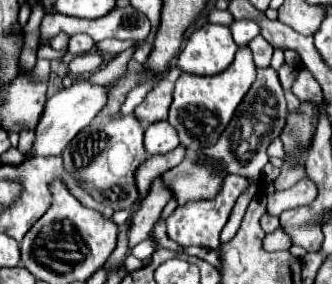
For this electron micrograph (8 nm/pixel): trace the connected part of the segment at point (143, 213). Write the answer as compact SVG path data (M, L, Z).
M163 177L153 179L149 193L141 199L139 209L131 217L131 223L127 229L127 255L131 253L131 249L137 243L147 239L149 231L153 229L155 221L159 221L161 211L169 199L171 199L171 191L167 191L167 187L163 187Z

